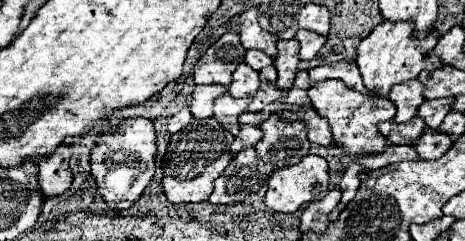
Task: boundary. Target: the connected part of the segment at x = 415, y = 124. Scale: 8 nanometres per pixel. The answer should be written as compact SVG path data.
M415 116L411 122L407 124L397 124L397 122L381 122L379 124L379 132L389 138L391 144L413 144L417 142L417 138L421 138L425 130L423 118Z

